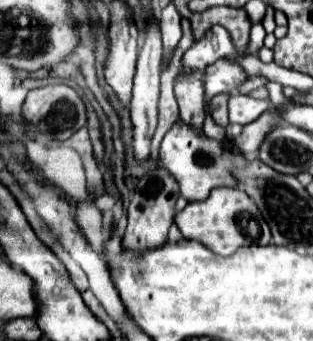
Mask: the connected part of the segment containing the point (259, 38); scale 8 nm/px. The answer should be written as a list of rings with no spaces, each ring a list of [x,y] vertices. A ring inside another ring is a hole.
[[[262,21],[260,23],[256,23],[256,25],[252,25],[252,41],[250,41],[250,49],[248,49],[248,55],[256,55],[258,53],[258,49],[262,47],[262,41],[264,41],[264,37],[266,37],[266,31],[264,31],[264,25],[262,25]]]

